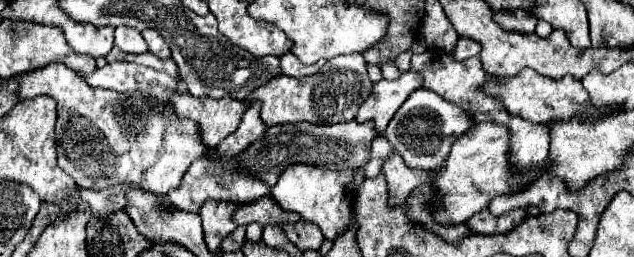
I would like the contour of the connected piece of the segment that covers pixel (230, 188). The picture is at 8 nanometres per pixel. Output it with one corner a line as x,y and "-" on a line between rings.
199,158
197,162
193,162
193,166
189,166
187,174
183,176
183,182
179,188
171,190
167,196
169,200
177,206
177,210
185,210
185,212
197,212
205,200
213,198
213,200
225,200
225,202
233,202
233,204
245,204
245,202
253,202
265,194
269,194
271,186
265,186
265,182
257,182
257,178
249,178
249,174
225,174
225,170
221,170
221,160
211,160
211,158

